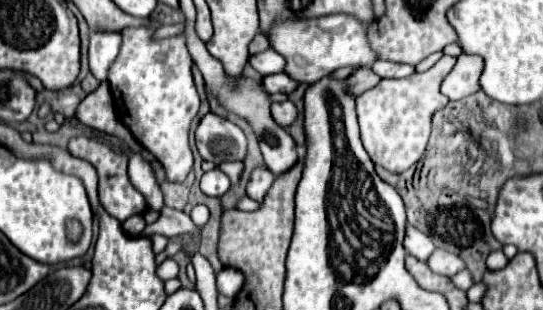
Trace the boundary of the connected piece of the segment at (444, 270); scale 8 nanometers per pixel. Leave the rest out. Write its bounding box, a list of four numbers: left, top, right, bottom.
[427,248,465,276]

